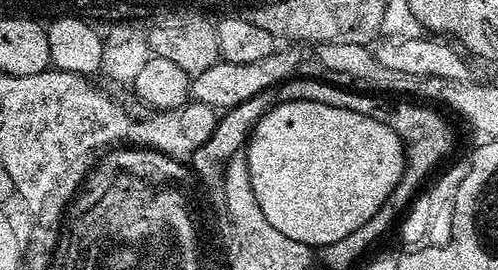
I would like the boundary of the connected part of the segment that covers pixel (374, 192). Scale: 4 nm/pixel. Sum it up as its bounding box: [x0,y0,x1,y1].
[245,100,407,248]

